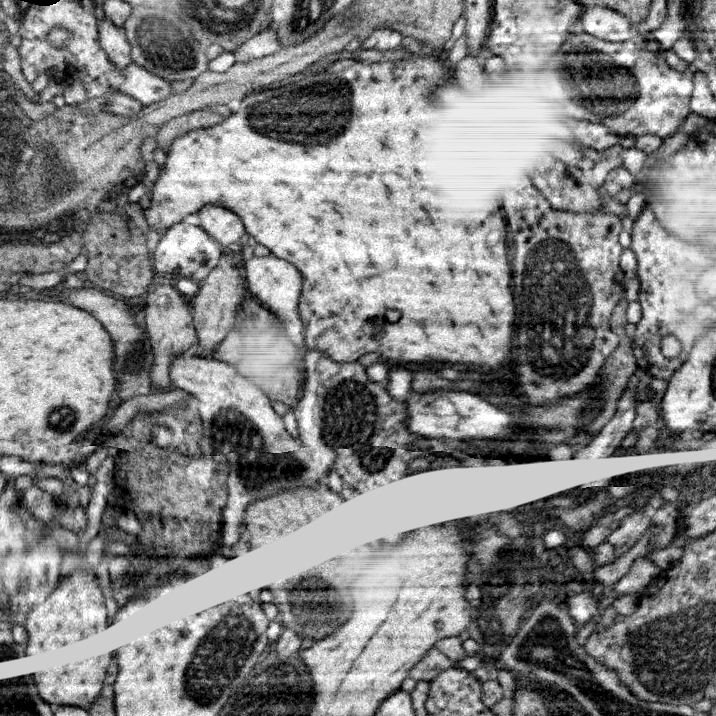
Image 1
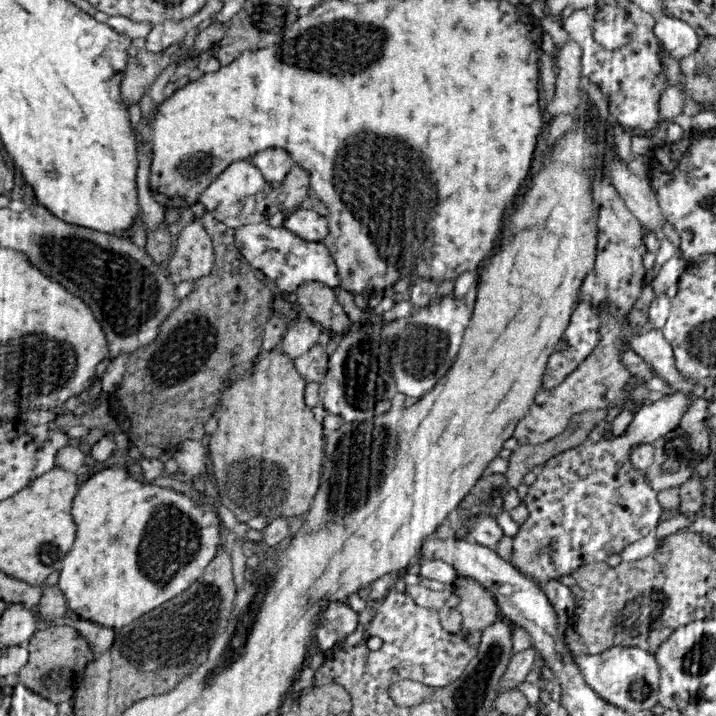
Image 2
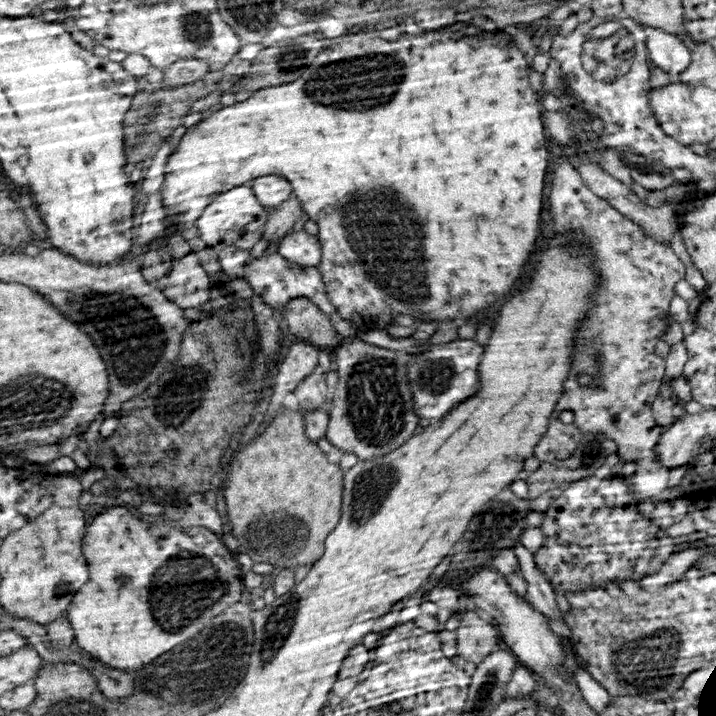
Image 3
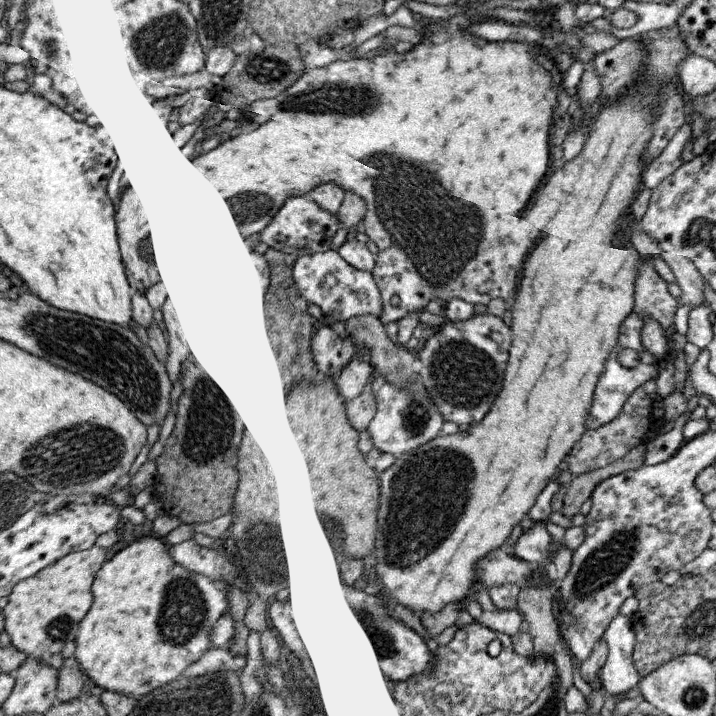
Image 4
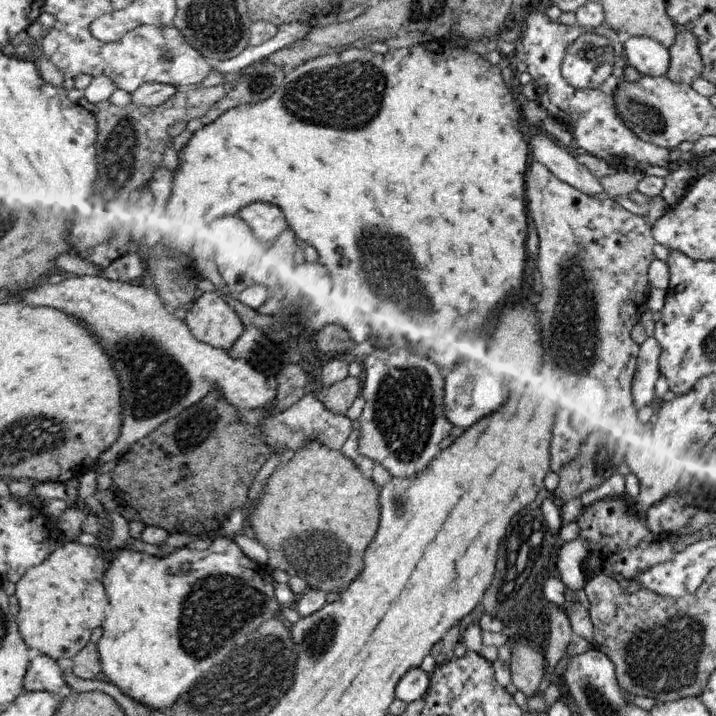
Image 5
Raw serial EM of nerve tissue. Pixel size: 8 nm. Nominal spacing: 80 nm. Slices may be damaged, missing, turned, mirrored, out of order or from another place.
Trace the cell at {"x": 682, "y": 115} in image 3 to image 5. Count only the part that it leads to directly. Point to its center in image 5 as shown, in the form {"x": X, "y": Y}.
{"x": 660, "y": 113}

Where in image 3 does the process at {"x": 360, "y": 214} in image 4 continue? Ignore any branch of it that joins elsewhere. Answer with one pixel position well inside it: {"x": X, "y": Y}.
{"x": 281, "y": 218}

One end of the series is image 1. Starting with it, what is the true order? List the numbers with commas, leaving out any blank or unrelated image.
1, 5, 3, 2, 4

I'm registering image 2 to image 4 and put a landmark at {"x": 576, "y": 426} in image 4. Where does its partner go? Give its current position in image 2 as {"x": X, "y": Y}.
{"x": 520, "y": 399}

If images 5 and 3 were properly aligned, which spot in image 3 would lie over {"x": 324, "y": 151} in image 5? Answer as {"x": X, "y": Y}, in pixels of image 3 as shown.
{"x": 340, "y": 135}

